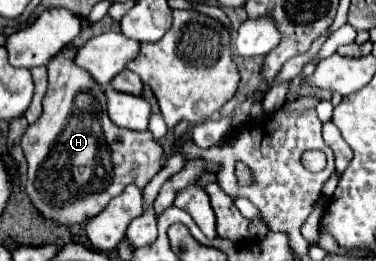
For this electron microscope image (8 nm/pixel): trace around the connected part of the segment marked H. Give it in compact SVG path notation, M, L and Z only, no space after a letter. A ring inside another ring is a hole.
M70 42L62 54L56 54L48 64L48 92L42 100L42 116L38 122L30 124L22 136L22 150L28 162L28 182L26 194L36 206L36 210L46 218L58 224L84 224L98 212L106 208L106 204L118 196L128 184L140 186L140 190L162 170L164 148L154 136L146 132L134 132L114 126L106 114L106 98L104 88L94 82L80 66L74 66L78 46Z

